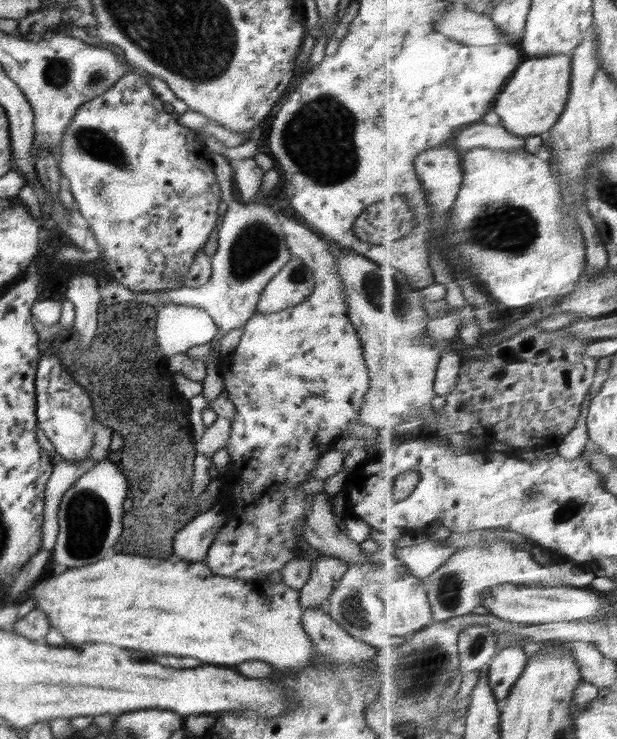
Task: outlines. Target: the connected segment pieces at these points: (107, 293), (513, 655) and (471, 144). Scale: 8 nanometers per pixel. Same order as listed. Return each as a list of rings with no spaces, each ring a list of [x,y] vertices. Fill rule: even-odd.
[[[226,192],[226,198],[230,200],[226,213],[221,217],[222,222],[216,229],[218,232],[218,247],[212,255],[212,273],[210,279],[204,285],[193,288],[182,284],[180,287],[168,289],[167,292],[155,294],[135,294],[127,286],[113,280],[102,286],[100,291],[100,303],[111,306],[124,301],[136,303],[148,303],[154,307],[158,305],[174,304],[186,305],[204,309],[216,321],[218,334],[210,342],[212,354],[204,362],[206,365],[206,378],[202,381],[202,396],[209,403],[224,390],[223,378],[218,372],[218,366],[214,366],[214,355],[220,354],[220,338],[234,328],[243,327],[246,321],[254,315],[257,303],[264,287],[272,280],[273,276],[293,257],[286,246],[286,240],[280,224],[277,222],[276,212],[261,203],[239,204],[232,192]]]
[[[523,646],[500,648],[489,668],[490,687],[498,699],[507,699],[526,671],[530,658]]]
[[[481,122],[472,125],[472,128],[466,128],[452,144],[460,147],[465,154],[480,147],[516,152],[516,150],[526,148],[526,137],[510,131],[505,126],[495,127]]]

